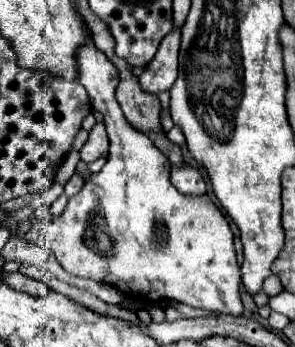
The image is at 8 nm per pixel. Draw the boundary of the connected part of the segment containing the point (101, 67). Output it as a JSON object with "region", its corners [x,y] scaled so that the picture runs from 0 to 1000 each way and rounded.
{"region":[[[305,89],[285,130],[258,147],[258,193],[264,233],[298,262],[312,314],[353,331],[353,360],[373,401],[373,447],[346,493],[312,504],[278,539],[271,562],[251,562],[231,579],[217,614],[169,643],[163,666],[197,758],[244,793],[373,816],[447,862],[583,862],[725,908],[820,914],[820,781],[793,723],[793,671],[773,648],[766,620],[712,579],[705,562],[610,562],[576,527],[576,470],[563,447],[488,383],[447,372],[420,343],[420,326],[407,320],[407,303],[393,291],[393,251],[407,239],[393,187],[373,182],[366,164],[325,141]]]}

